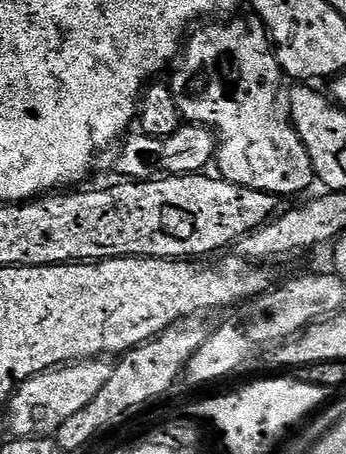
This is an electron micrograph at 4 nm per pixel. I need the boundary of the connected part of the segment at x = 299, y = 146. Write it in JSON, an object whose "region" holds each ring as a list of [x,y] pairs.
{"region":[[[231,16],[226,20],[200,25],[200,30],[186,39],[181,50],[181,61],[178,63],[179,71],[169,83],[171,95],[184,123],[206,126],[215,131],[217,167],[219,166],[218,173],[223,179],[238,186],[253,188],[257,192],[280,196],[303,194],[311,185],[316,185],[315,165],[301,136],[292,126],[284,103],[283,106],[279,103],[285,75],[275,55],[271,35],[258,16],[239,17]]]}

